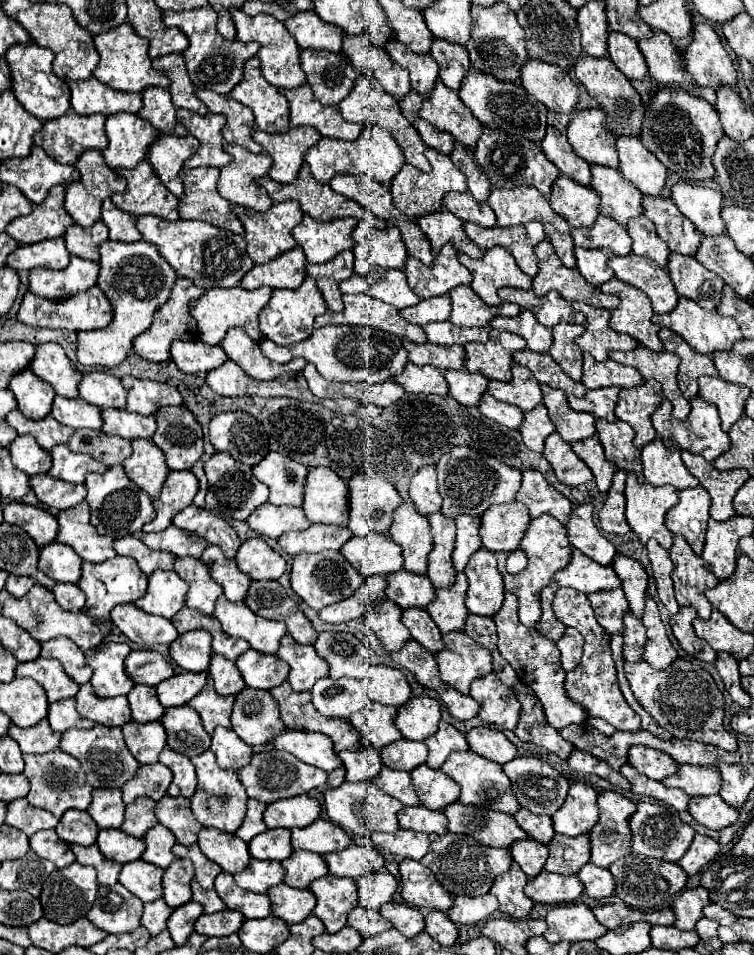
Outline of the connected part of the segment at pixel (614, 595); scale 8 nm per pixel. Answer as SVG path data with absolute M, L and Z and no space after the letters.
M621 587L589 593L587 599L591 601L591 607L595 611L599 625L609 635L623 633L623 613L625 613L625 609L629 609L629 605L627 605L627 599L625 599Z

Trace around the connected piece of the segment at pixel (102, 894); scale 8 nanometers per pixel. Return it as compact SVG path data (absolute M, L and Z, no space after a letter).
M121 883L111 887L101 885L87 919L107 933L129 933L139 927L141 909L141 899L129 893Z

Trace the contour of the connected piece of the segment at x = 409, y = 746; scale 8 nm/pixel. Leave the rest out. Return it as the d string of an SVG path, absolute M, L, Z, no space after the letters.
M399 739L381 749L381 759L387 767L399 771L413 771L427 761L427 745L419 741Z

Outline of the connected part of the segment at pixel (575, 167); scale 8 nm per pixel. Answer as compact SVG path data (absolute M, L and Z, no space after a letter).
M555 127L547 129L547 135L541 139L541 151L559 167L561 173L575 179L579 185L589 185L591 171L589 163L583 161L569 145L567 137Z

